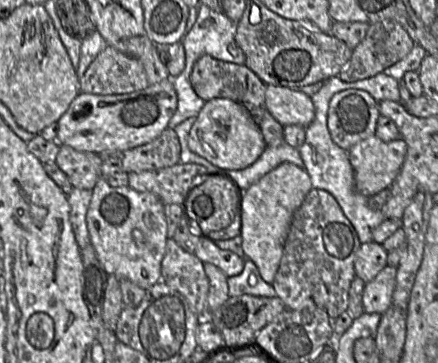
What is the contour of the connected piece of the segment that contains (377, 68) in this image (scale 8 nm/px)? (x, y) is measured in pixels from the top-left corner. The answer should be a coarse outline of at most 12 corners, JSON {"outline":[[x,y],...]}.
{"outline":[[394,20],[369,24],[338,77],[373,77],[415,45]]}

